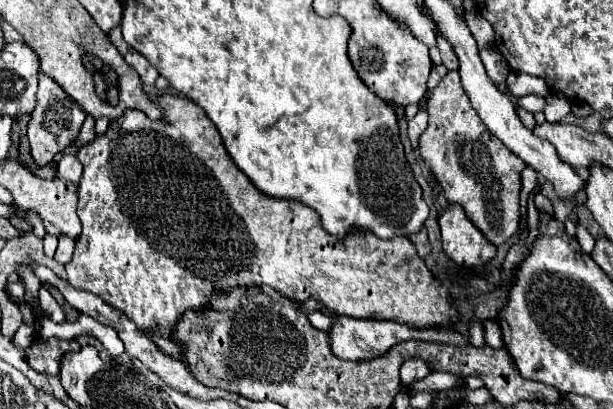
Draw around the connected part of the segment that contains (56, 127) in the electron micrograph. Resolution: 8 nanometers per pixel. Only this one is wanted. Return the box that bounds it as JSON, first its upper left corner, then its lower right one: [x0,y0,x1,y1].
[28,75,86,167]

